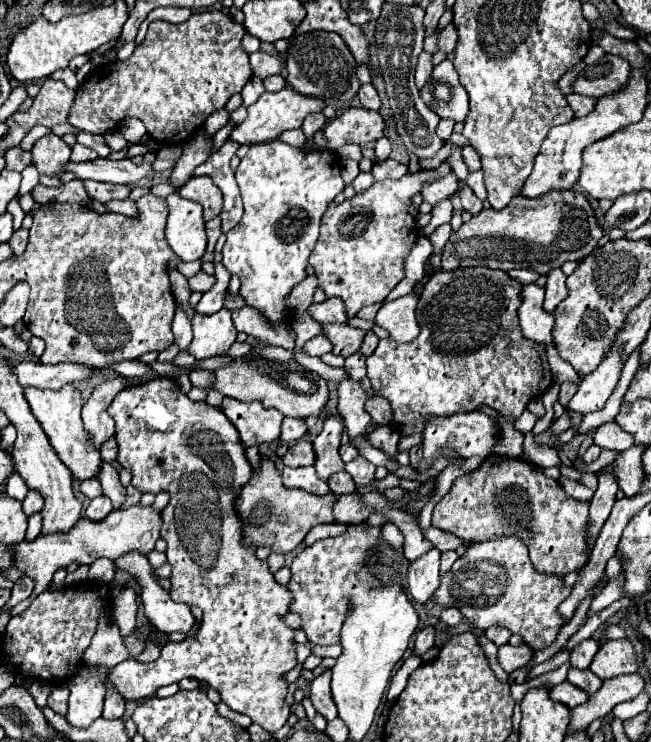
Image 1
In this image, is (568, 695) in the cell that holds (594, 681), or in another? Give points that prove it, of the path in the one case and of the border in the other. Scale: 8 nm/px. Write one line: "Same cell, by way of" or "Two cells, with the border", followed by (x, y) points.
Two cells, with the border (567, 680), (569, 680), (569, 683), (572, 683), (575, 687), (578, 687), (580, 690), (585, 691), (585, 693), (589, 697)

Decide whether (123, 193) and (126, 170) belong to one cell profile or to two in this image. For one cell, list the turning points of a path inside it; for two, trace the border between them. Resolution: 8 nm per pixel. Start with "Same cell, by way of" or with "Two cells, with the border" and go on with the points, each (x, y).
Two cells, with the border (84, 182), (86, 182), (86, 180), (93, 180), (96, 182), (131, 185)

